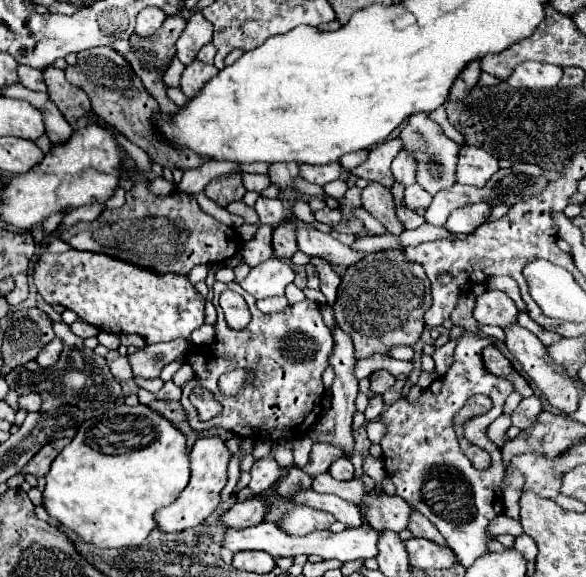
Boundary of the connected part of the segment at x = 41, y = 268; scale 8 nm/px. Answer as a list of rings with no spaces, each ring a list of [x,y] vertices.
[[[68,250],[64,254],[50,254],[44,252],[34,262],[34,284],[38,294],[48,304],[62,304],[64,308],[70,308],[80,320],[112,334],[138,334],[148,344],[168,342],[174,338],[190,338],[192,330],[200,328],[204,324],[204,304],[206,300],[196,292],[196,288],[188,282],[186,276],[166,274],[156,276],[150,270],[132,266],[122,260],[112,260],[106,254],[94,254],[94,252],[80,252],[80,250]]]

